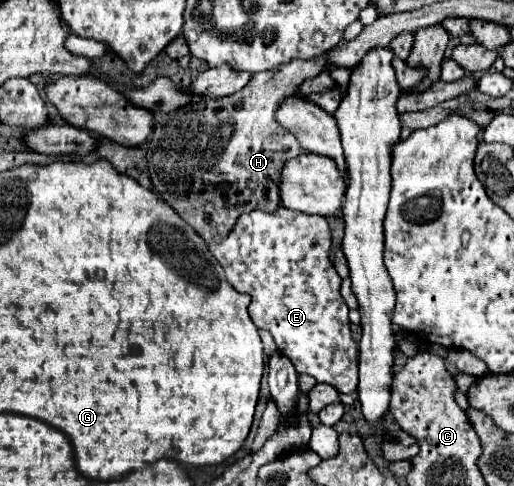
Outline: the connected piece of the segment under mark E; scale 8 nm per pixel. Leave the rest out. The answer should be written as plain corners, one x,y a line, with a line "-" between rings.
278,209
278,213
250,211
238,217
234,229
222,241
208,243
210,253
222,265
230,285
238,293
252,297
248,313
256,327
272,333
278,351
284,353
296,367
298,373
312,375
318,383
328,383
340,393
354,393
358,387
358,361
356,341
350,333
348,307
340,297
340,277
330,263
330,227
320,215
294,213

